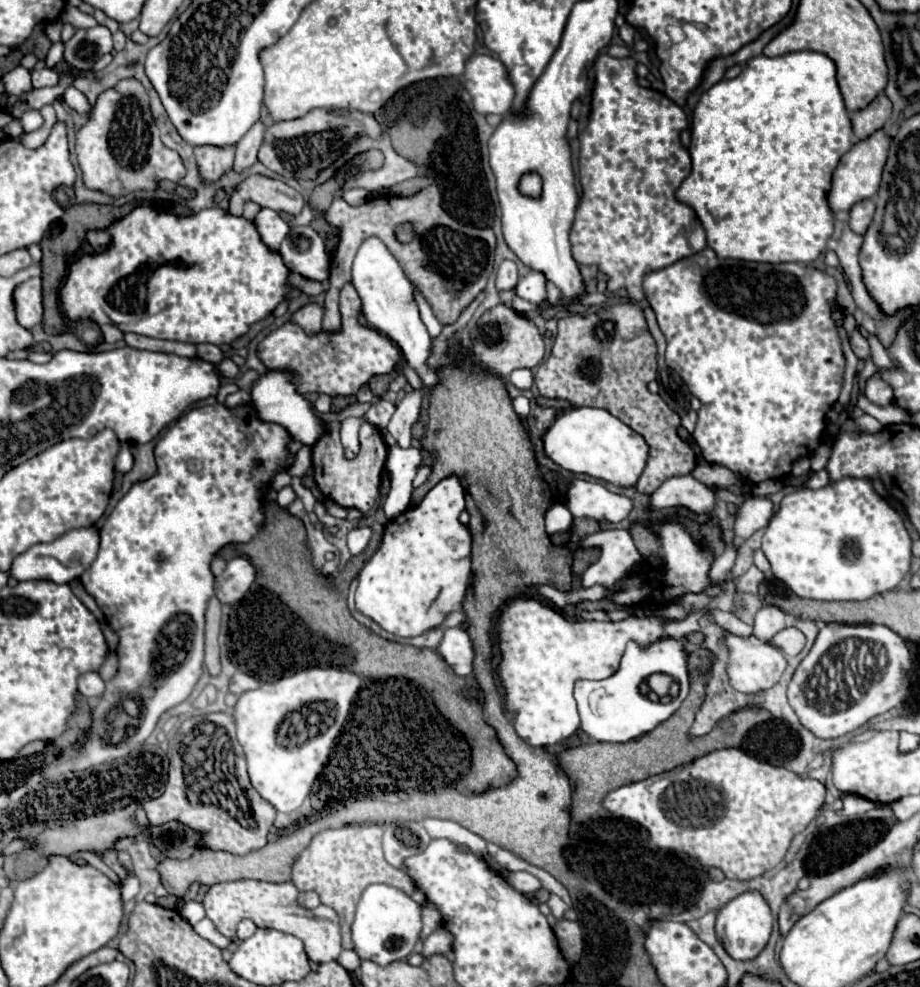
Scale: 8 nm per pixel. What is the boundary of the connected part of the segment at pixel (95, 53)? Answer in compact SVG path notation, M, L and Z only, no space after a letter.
M95 25L91 29L75 31L75 35L65 43L65 61L75 69L89 69L99 57L111 51L111 31L103 25Z

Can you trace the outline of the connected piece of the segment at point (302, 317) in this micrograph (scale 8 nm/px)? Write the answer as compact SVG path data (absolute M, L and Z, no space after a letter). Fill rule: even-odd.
M309 303L303 309L299 309L297 313L293 313L289 321L297 323L299 327L305 327L305 331L309 331L309 335L315 335L317 331L321 331L323 307L317 303Z

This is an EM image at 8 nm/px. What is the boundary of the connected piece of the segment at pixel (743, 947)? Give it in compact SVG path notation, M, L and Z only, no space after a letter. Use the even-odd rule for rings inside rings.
M747 891L733 901L729 901L723 909L717 913L717 937L723 943L725 951L733 959L755 959L767 945L771 937L771 927L773 927L773 917L771 909L757 891Z

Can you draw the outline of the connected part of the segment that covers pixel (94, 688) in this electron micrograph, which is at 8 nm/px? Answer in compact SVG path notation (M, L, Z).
M91 671L91 673L83 673L77 679L77 689L83 697L99 697L105 691L105 683L99 677L99 673Z

